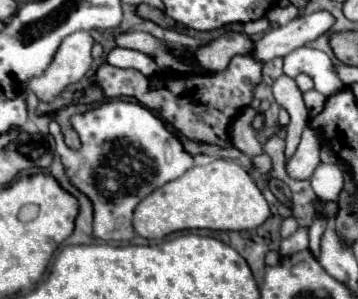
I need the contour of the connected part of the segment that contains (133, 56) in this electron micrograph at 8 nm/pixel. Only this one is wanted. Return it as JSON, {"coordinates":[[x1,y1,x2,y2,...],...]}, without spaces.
{"coordinates":[[118,46,108,52,108,64,116,66,116,68,134,68,134,70,140,70,142,74,146,74,146,76,160,74,158,64,150,56,136,52,136,50,118,48]]}

